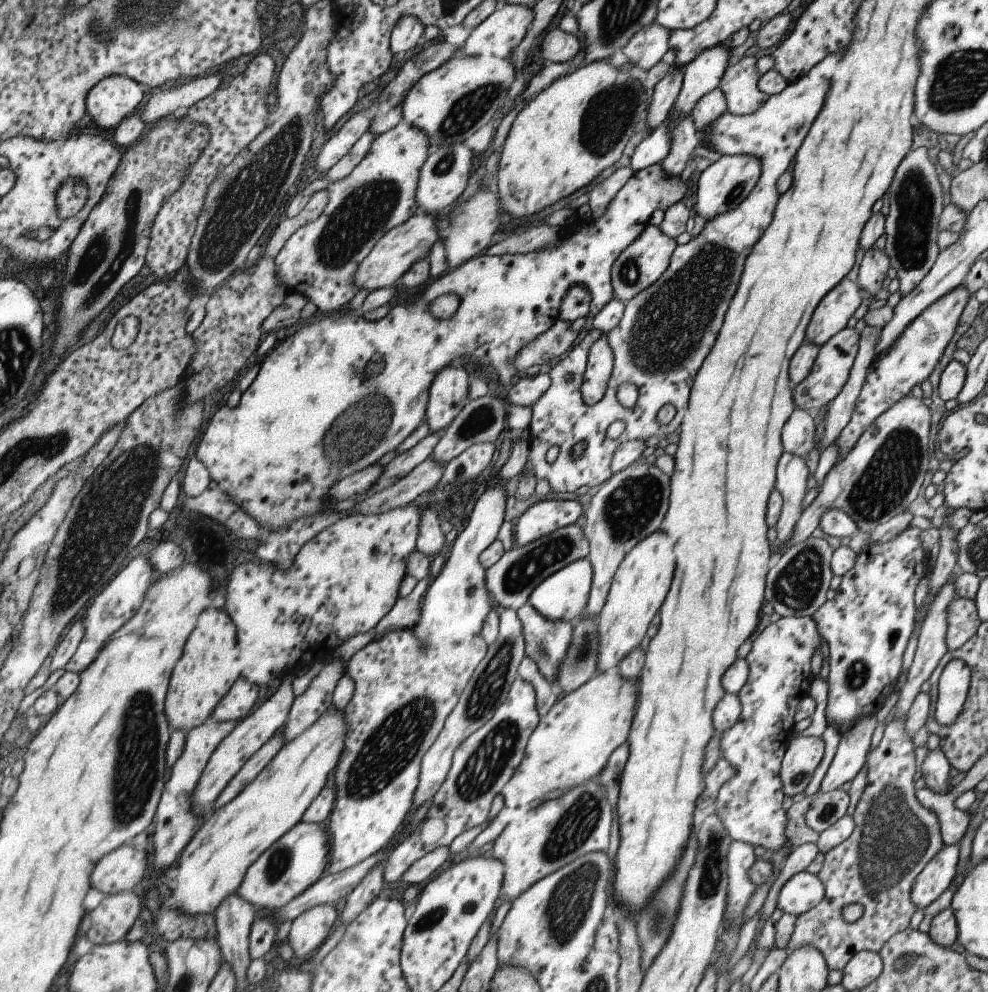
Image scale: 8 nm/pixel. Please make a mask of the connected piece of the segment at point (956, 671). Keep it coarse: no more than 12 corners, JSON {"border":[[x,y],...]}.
{"border":[[945,663],[931,711],[941,726],[961,712],[970,668]]}

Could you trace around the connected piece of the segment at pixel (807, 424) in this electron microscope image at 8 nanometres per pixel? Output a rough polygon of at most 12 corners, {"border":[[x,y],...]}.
{"border":[[796,407],[780,430],[785,453],[804,457],[815,442],[813,413]]}

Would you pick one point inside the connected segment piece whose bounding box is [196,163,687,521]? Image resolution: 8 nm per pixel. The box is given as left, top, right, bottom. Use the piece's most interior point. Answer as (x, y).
(296, 431)

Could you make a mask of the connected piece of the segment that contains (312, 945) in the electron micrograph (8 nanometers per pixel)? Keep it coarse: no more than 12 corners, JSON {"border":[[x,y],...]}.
{"border":[[327,903],[304,910],[291,923],[294,955],[308,959],[335,922]]}

